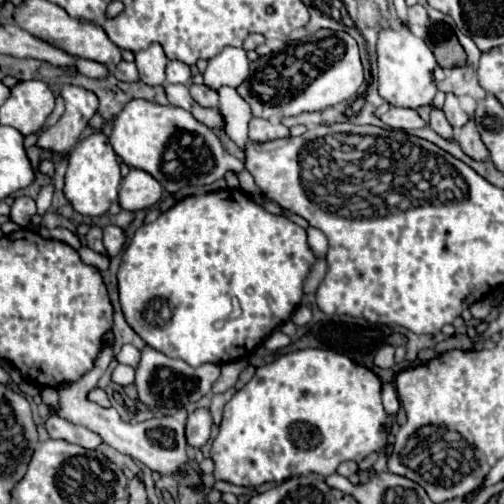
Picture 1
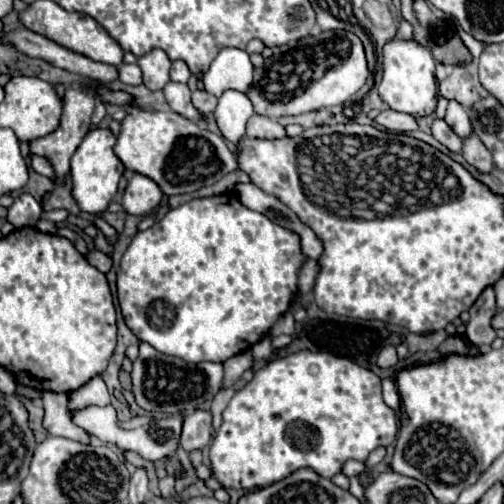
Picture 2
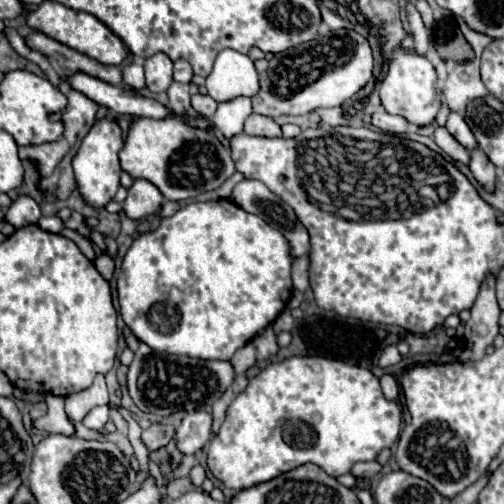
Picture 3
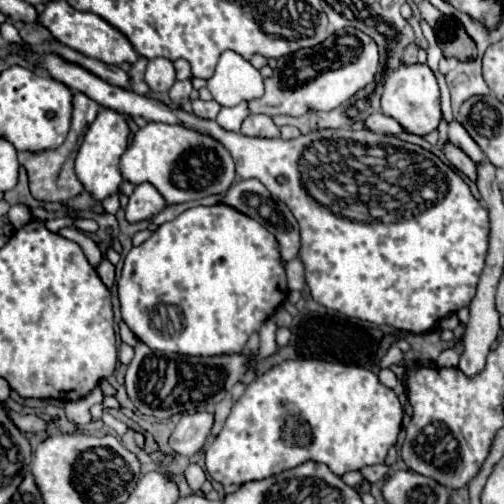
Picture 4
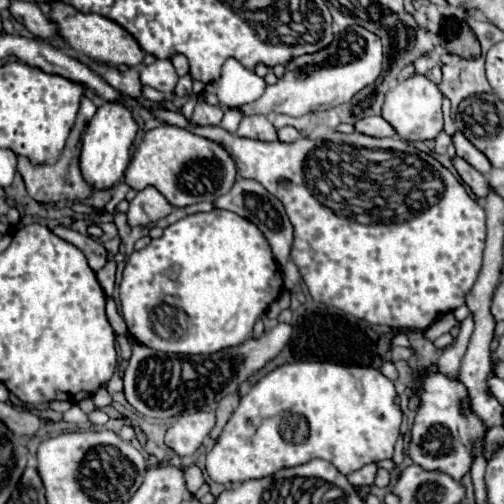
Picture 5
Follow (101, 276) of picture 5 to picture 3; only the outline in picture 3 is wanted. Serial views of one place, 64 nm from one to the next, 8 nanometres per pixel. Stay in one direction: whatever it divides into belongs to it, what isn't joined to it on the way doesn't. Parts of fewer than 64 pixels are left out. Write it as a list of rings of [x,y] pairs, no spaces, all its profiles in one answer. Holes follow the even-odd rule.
[[[106,253],[97,256],[96,260],[94,260],[94,266],[104,276],[104,280],[112,280],[112,274],[114,274],[114,260],[112,260],[112,257]]]

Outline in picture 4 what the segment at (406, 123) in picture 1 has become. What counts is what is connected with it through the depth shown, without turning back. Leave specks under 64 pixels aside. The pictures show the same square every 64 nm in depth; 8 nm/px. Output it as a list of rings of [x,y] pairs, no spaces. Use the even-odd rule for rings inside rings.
[[[370,114],[370,116],[366,116],[364,118],[364,126],[370,132],[392,134],[392,136],[398,136],[402,132],[402,126],[396,120],[392,120],[390,116],[384,116],[384,114]]]

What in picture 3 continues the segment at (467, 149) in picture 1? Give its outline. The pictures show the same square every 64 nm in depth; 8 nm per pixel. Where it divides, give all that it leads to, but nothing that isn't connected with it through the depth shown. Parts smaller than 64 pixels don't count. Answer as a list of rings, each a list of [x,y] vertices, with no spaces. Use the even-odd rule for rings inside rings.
[[[474,150],[470,154],[470,170],[474,174],[474,178],[480,182],[480,186],[486,192],[494,192],[496,190],[496,166],[488,160],[488,156],[482,150]]]

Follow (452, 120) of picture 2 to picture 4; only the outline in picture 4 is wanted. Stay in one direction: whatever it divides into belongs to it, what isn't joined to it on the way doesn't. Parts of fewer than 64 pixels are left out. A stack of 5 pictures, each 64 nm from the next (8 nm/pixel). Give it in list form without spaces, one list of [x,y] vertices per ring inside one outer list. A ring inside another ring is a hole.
[[[454,120],[454,122],[448,126],[448,138],[450,138],[452,144],[456,144],[456,148],[460,148],[464,154],[468,154],[474,164],[480,164],[480,160],[486,160],[484,152],[482,152],[482,150],[478,148],[478,144],[468,136],[468,132],[464,130],[464,126],[462,126],[460,122]]]

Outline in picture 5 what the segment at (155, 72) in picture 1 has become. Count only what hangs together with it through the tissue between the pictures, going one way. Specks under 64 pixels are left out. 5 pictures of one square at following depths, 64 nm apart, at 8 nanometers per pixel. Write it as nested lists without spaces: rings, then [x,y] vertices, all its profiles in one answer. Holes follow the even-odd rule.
[[[156,60],[154,64],[140,68],[140,80],[144,86],[150,86],[154,90],[168,94],[168,92],[174,92],[178,74],[170,60]]]

